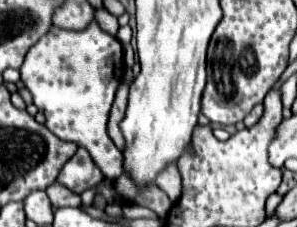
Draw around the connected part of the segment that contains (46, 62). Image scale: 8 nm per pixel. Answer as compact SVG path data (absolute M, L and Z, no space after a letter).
M97 21L85 31L67 31L53 25L51 31L29 49L21 67L21 81L31 91L35 105L43 107L49 131L63 141L75 141L79 147L85 147L111 181L123 173L123 153L107 135L109 111L117 87L121 85L117 69L125 69L123 47L113 35L105 33Z

